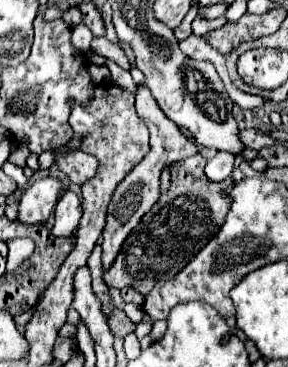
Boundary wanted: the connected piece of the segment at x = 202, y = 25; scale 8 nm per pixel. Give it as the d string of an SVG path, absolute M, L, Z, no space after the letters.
M197 16L191 25L192 33L195 35L202 35L210 30L222 27L226 23L227 20L224 17L206 20L205 18Z

